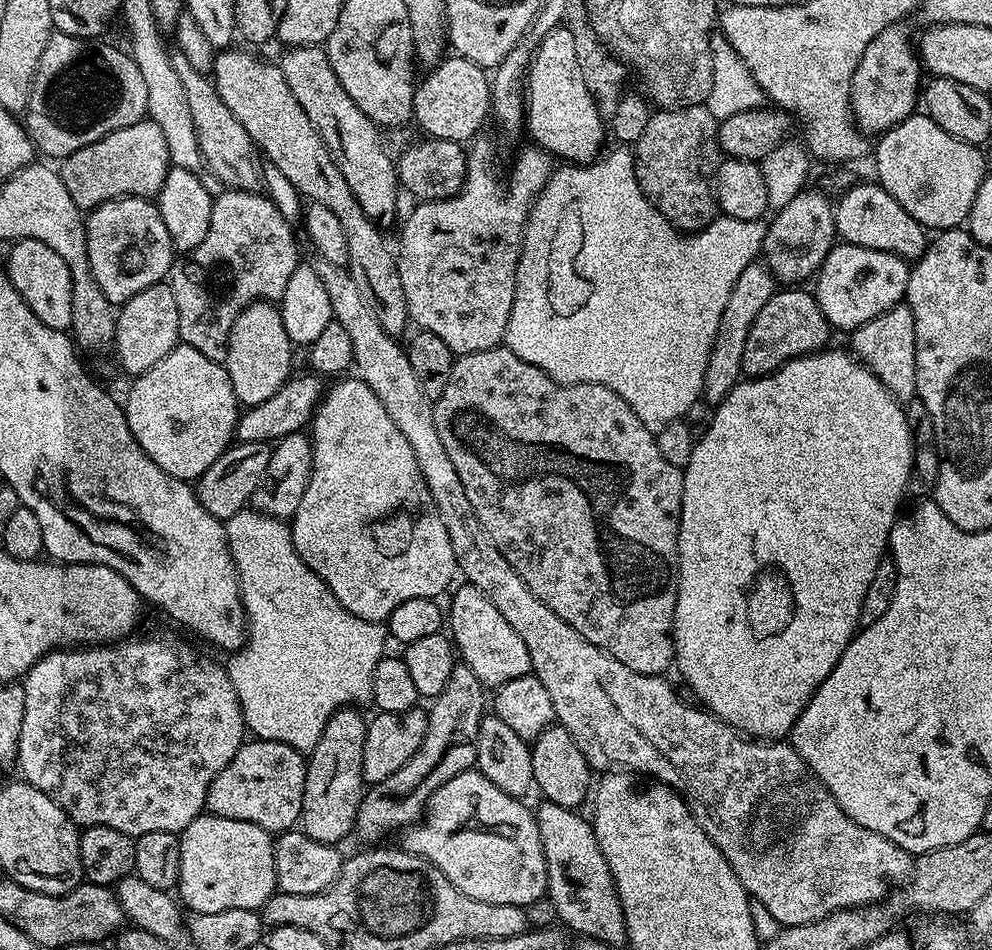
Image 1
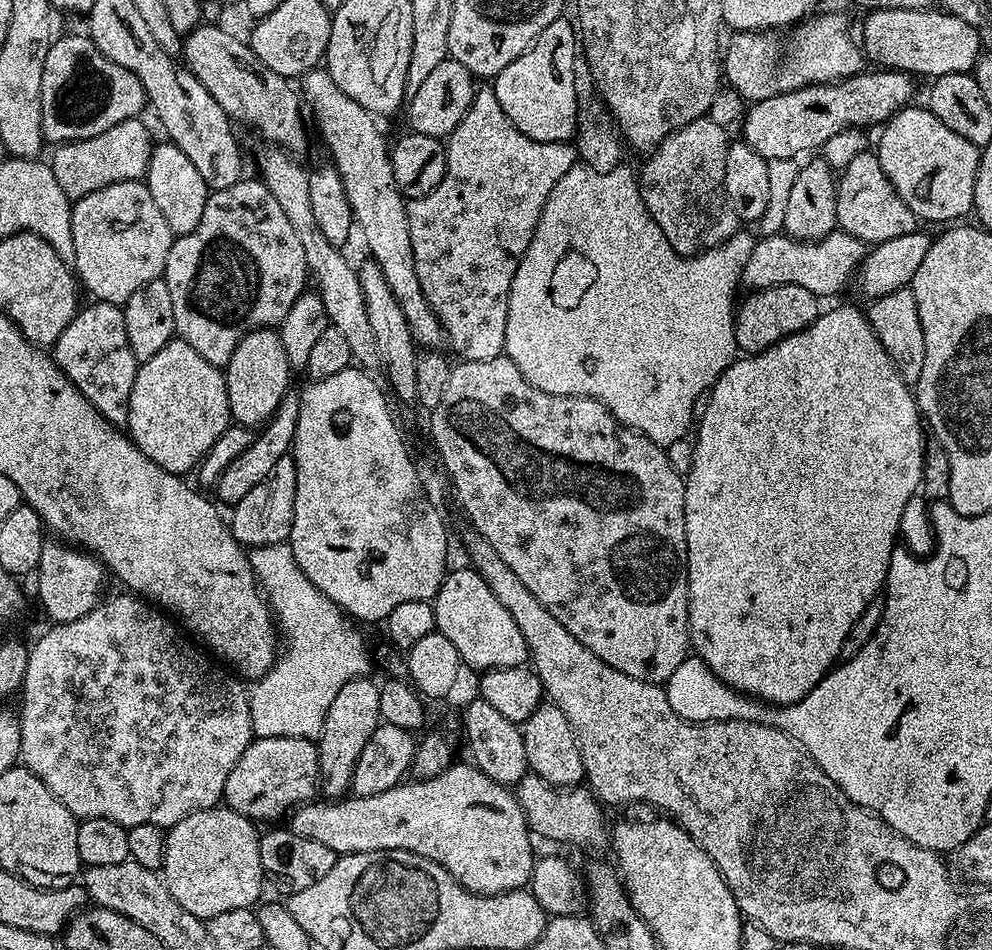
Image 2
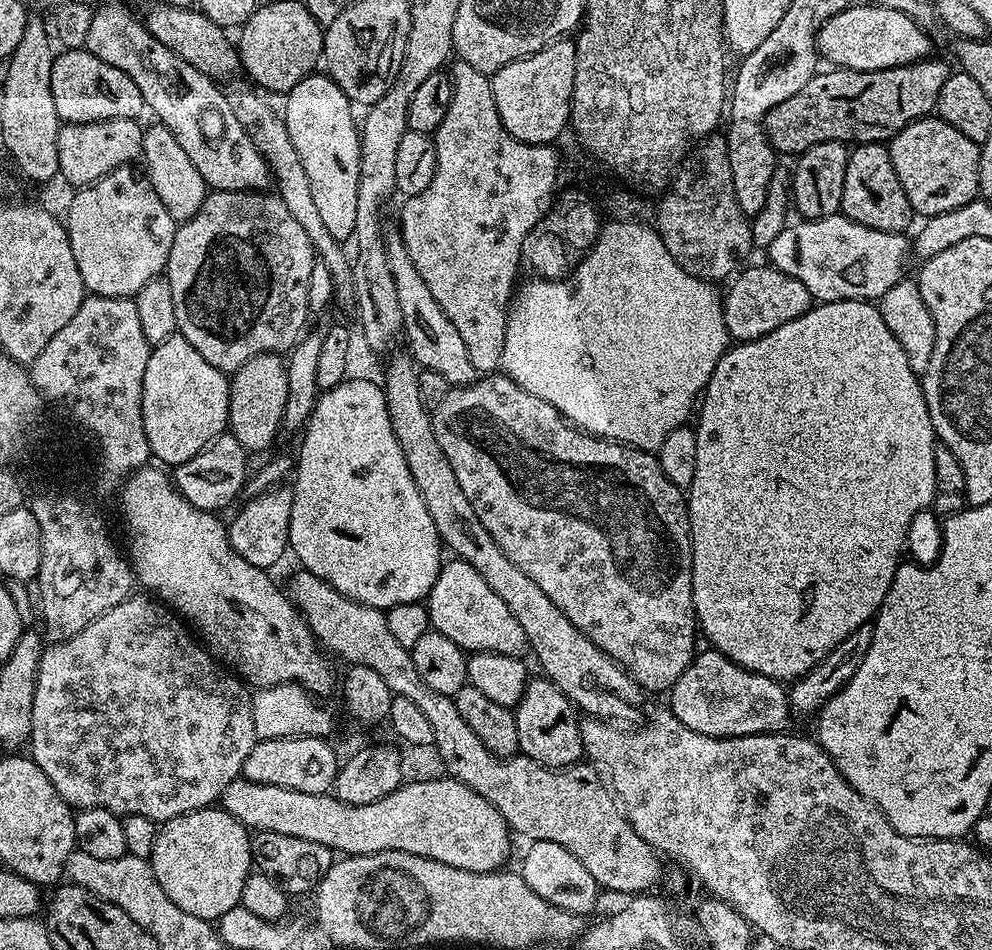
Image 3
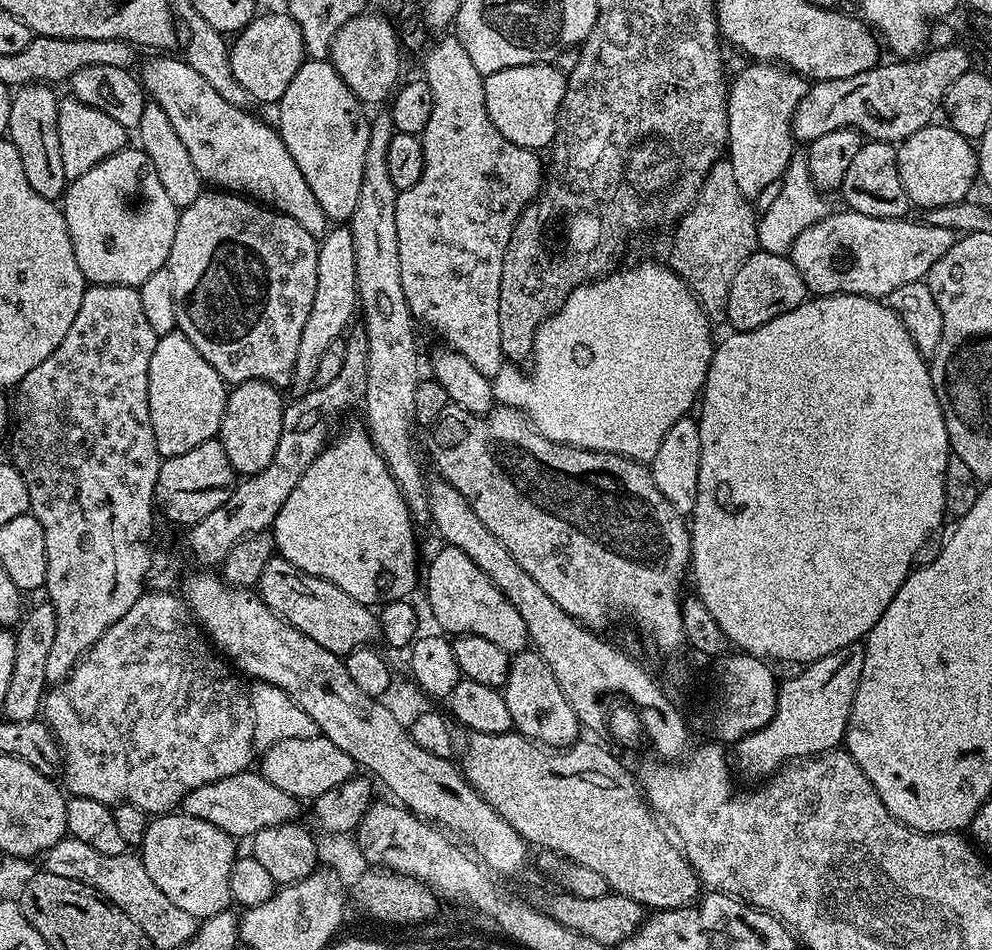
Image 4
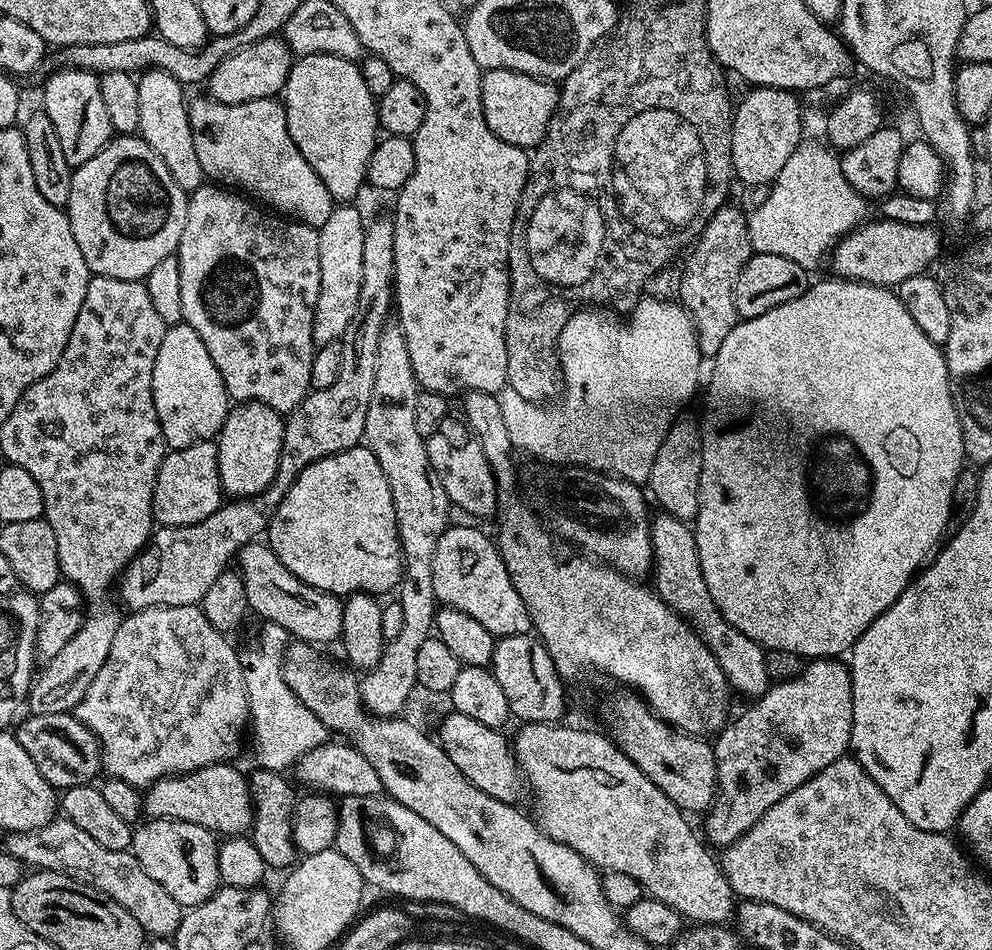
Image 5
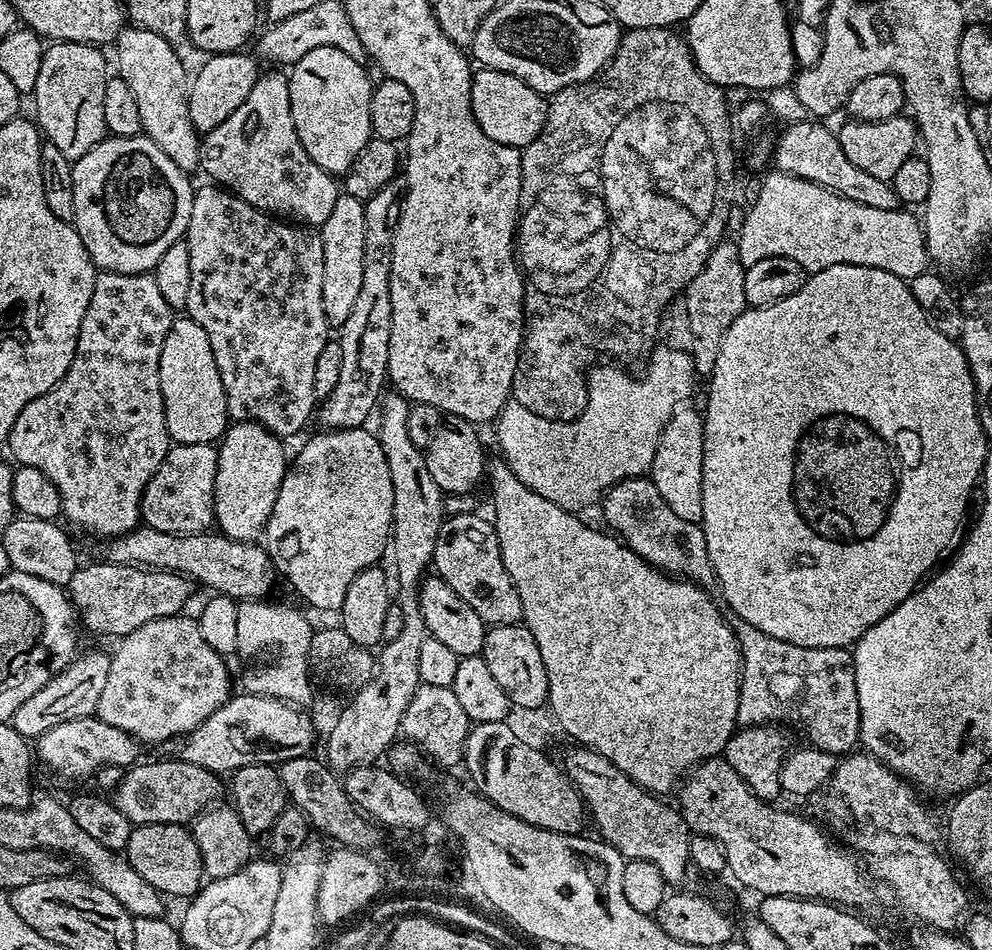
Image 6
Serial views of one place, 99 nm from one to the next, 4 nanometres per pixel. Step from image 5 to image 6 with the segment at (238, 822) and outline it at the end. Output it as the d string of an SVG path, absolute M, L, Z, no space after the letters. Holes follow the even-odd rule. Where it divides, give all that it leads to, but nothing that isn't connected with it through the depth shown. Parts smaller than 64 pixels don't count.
M179 758L173 760L152 760L149 764L137 762L125 771L122 782L111 793L113 804L126 814L126 818L134 826L141 824L182 824L191 825L201 813L208 812L217 803L220 796L221 777L202 766L194 766L194 762L186 762Z

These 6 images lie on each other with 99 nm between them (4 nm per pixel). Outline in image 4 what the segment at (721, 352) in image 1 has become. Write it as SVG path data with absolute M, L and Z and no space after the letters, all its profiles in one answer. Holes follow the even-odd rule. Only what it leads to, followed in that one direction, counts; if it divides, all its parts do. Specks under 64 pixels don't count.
M843 210L814 222L792 244L790 258L804 275L809 293L816 296L871 296L886 298L906 282L918 282L954 246L955 231L925 222L915 224L912 218L870 218Z

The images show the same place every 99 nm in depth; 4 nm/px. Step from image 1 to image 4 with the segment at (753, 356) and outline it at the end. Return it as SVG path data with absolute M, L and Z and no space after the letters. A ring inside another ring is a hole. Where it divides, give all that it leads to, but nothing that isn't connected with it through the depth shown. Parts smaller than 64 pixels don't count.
M753 252L742 266L738 266L738 274L734 274L734 282L730 282L728 291L728 307L726 320L729 320L735 331L754 330L774 318L778 314L786 314L809 299L810 293L804 275L794 266L787 255L778 252Z

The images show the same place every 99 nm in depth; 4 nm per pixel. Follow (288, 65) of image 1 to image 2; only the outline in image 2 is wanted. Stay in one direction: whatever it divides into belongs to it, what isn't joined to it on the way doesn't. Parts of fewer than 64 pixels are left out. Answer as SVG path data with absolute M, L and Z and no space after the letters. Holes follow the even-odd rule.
M317 66L305 72L302 77L302 96L310 107L316 111L316 124L320 127L320 136L332 155L331 163L336 173L342 178L342 186L346 190L346 198L350 202L350 210L355 227L364 235L364 244L368 247L367 255L376 261L386 278L386 284L398 298L398 306L402 306L402 314L410 326L410 334L416 339L417 345L424 350L440 350L445 347L446 337L444 327L439 318L434 314L430 302L426 302L426 294L422 294L422 286L418 282L418 270L414 270L414 246L410 246L410 222L408 221L408 205L406 197L400 193L394 182L392 169L392 154L389 141L384 141L384 132L379 128L377 117L367 112L350 94L342 94L338 90L338 82L330 78L327 67Z

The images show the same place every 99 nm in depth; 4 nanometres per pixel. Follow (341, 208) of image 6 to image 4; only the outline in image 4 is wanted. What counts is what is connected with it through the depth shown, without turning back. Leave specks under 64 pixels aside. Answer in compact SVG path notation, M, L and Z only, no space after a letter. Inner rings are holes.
M329 227L318 244L318 286L314 286L314 306L310 306L306 326L302 326L302 338L298 342L298 358L294 358L290 385L293 397L304 396L314 387L314 373L318 371L323 352L335 340L341 339L346 329L353 323L352 315L355 317L358 312L357 286L358 274L351 227Z

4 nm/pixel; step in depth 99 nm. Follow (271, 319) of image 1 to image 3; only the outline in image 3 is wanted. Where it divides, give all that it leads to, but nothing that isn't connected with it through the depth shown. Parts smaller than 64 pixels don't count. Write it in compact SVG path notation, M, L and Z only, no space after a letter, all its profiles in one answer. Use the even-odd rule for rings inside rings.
M263 352L250 358L237 372L231 373L228 385L228 428L242 442L244 449L256 454L268 448L282 432L284 411L288 405L287 363L277 353Z

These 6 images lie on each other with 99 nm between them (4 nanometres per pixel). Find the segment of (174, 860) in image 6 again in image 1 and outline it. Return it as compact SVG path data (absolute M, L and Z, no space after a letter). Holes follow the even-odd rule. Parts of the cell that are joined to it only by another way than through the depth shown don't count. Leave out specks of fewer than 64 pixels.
M201 814L179 833L179 837L182 862L178 896L180 892L179 899L189 913L260 910L277 891L273 837L266 829L234 818Z

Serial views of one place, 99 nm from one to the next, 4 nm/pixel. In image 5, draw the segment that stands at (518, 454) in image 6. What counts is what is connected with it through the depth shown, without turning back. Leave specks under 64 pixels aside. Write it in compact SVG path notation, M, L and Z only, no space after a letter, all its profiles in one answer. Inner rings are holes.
M652 296L638 301L628 320L619 320L608 311L612 310L588 306L576 311L566 326L562 326L558 341L562 399L552 406L557 408L532 404L507 386L499 392L498 399L513 449L520 451L521 448L540 460L549 460L547 463L552 466L583 466L644 486L650 470L654 470L658 446L662 446L666 434L681 415L680 407L695 394L700 380L702 357L696 327L683 304L667 304Z

